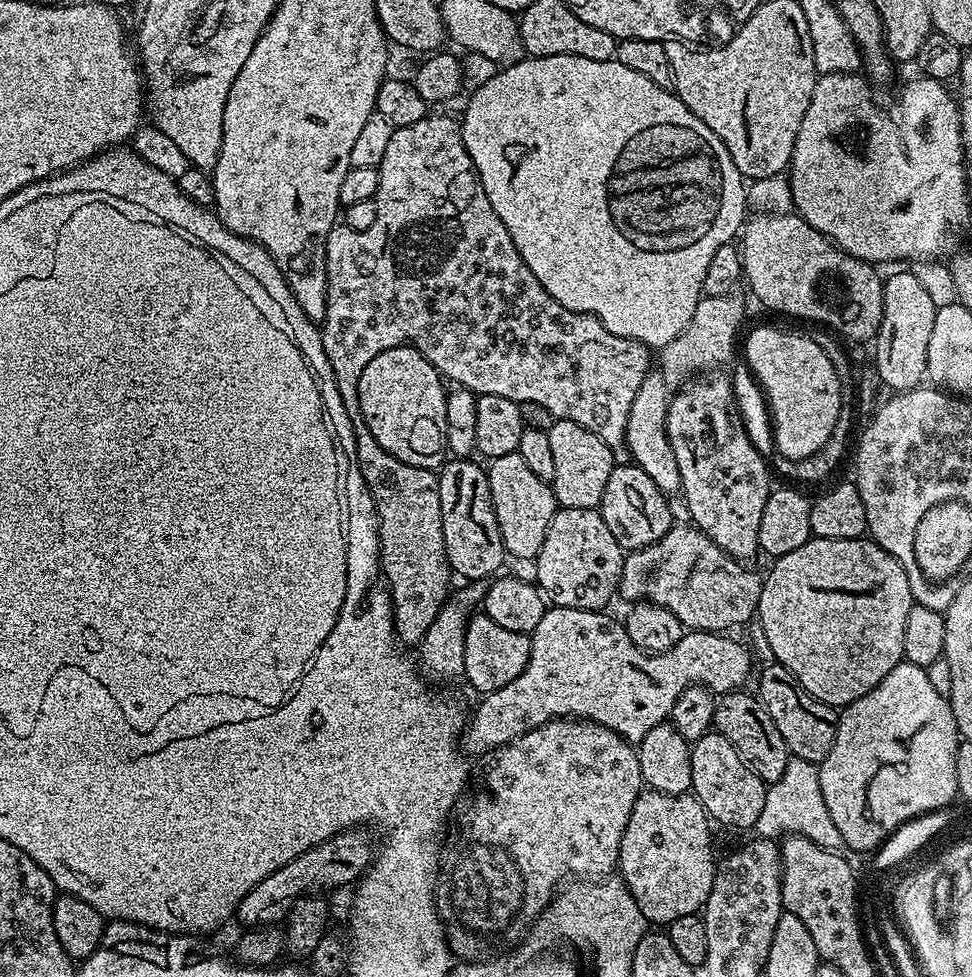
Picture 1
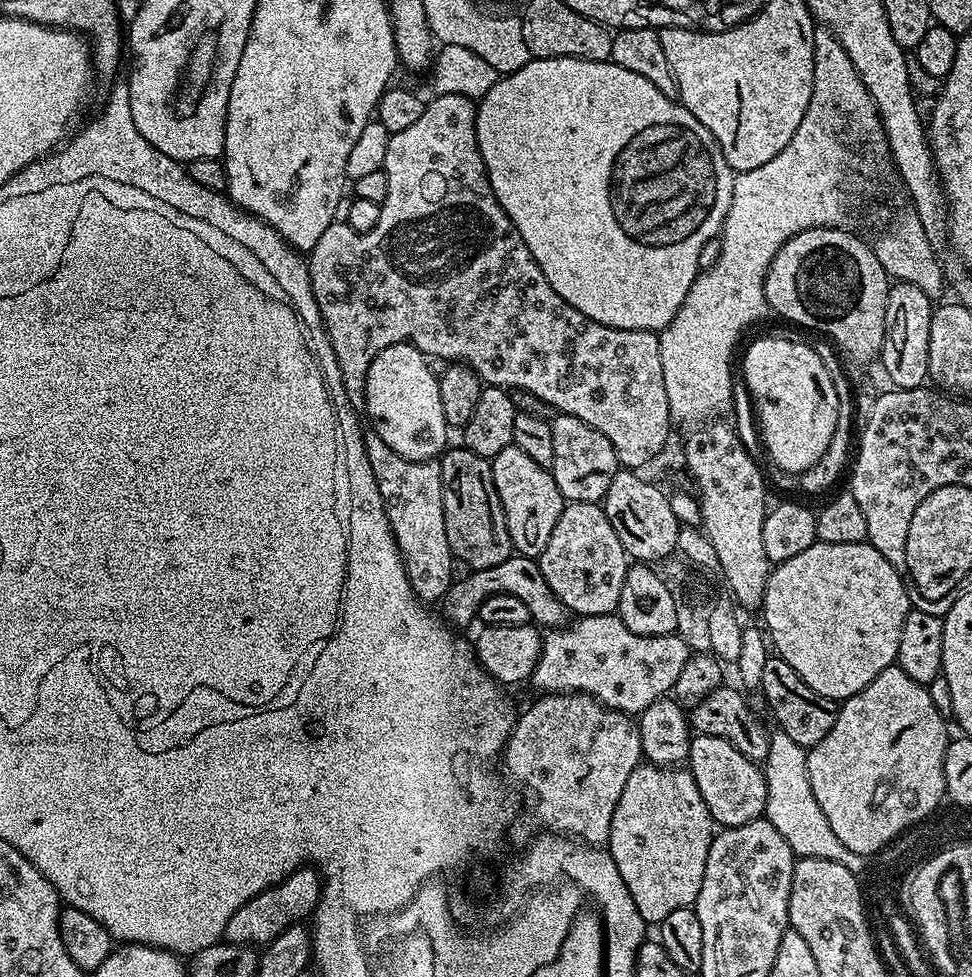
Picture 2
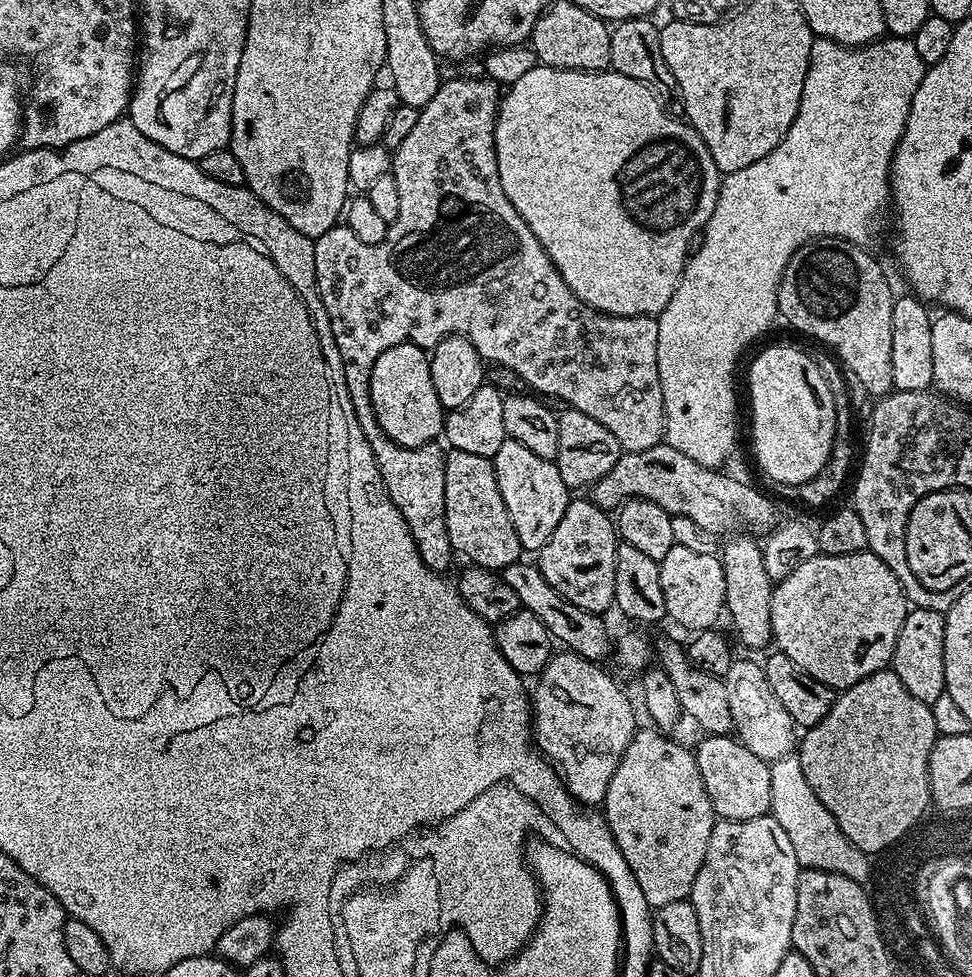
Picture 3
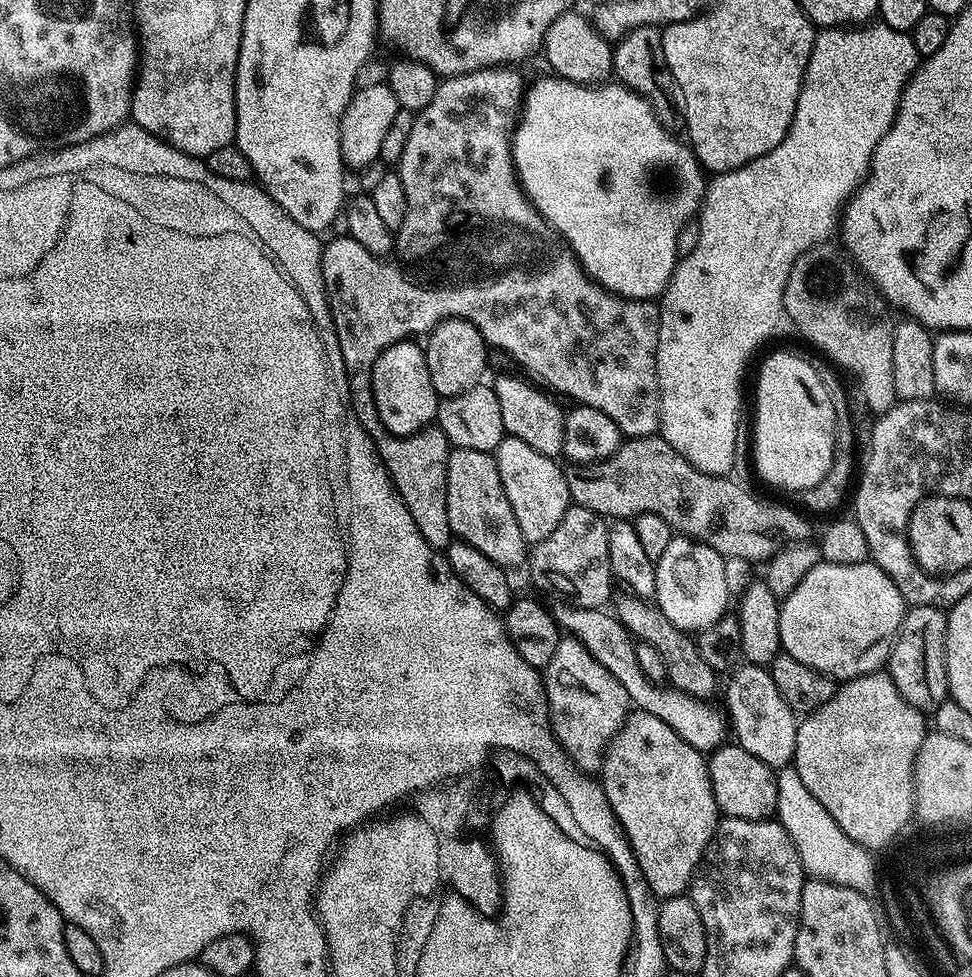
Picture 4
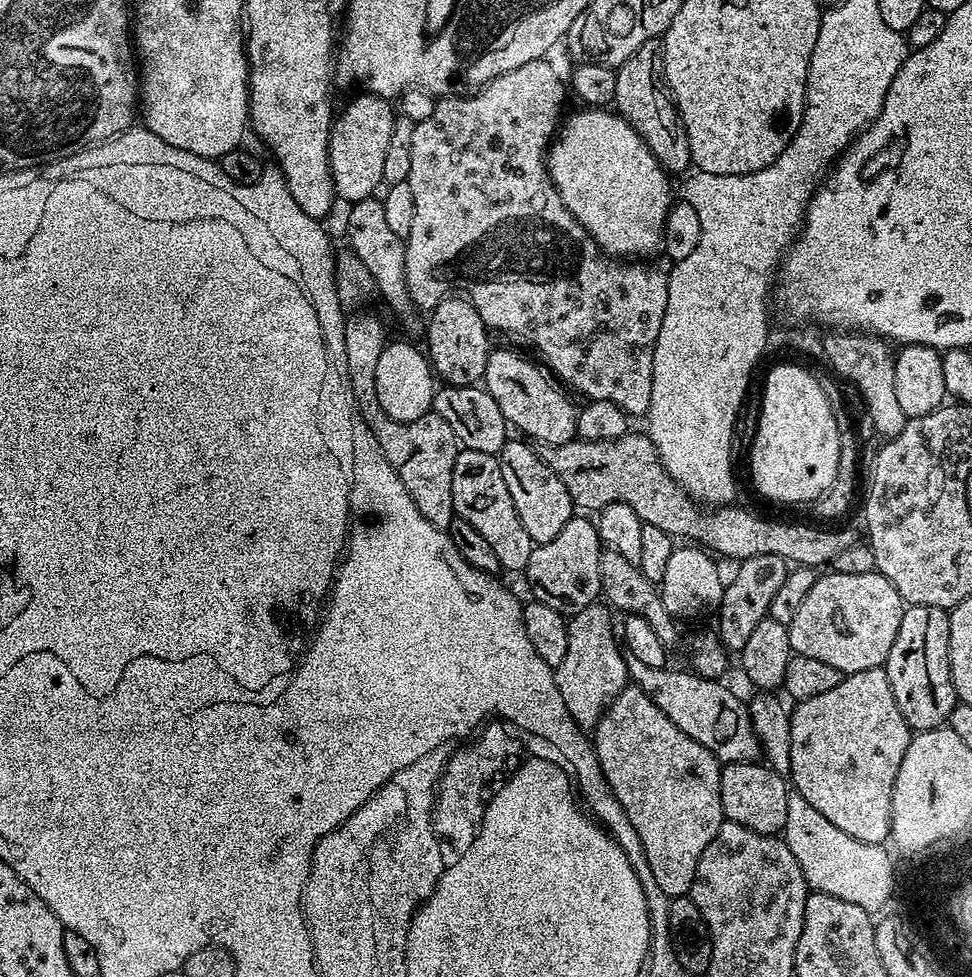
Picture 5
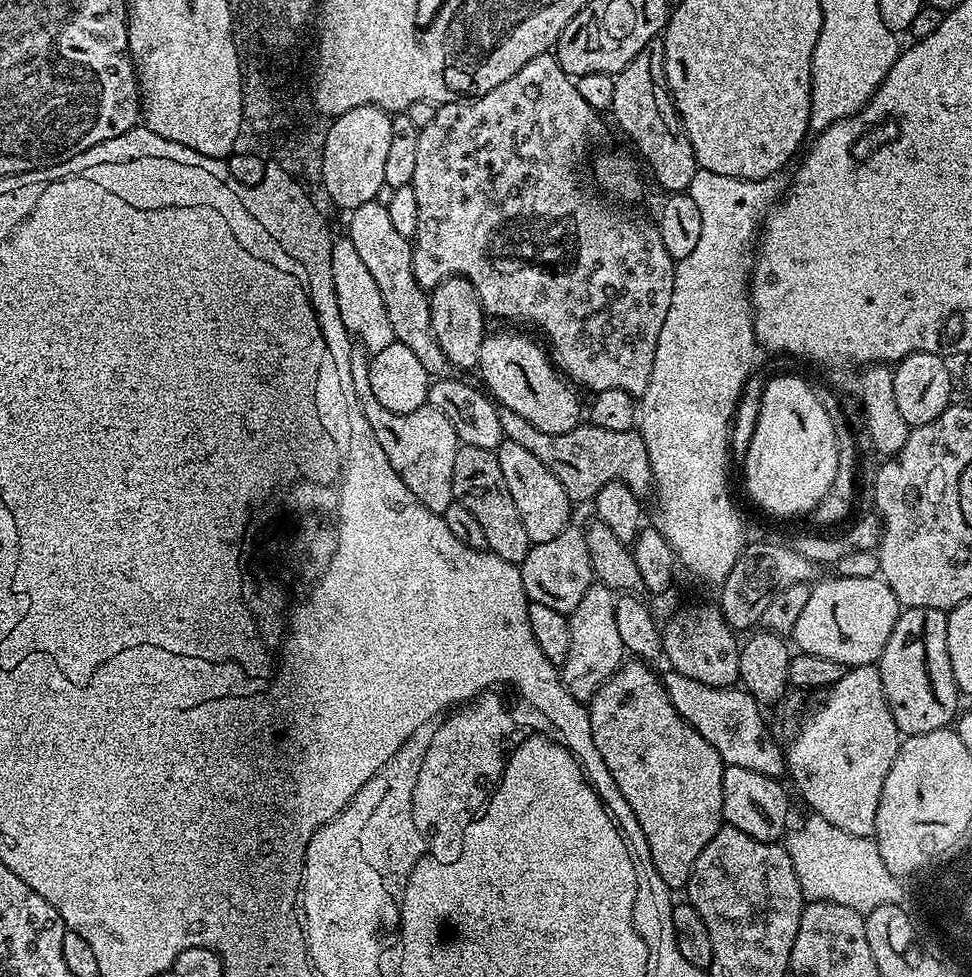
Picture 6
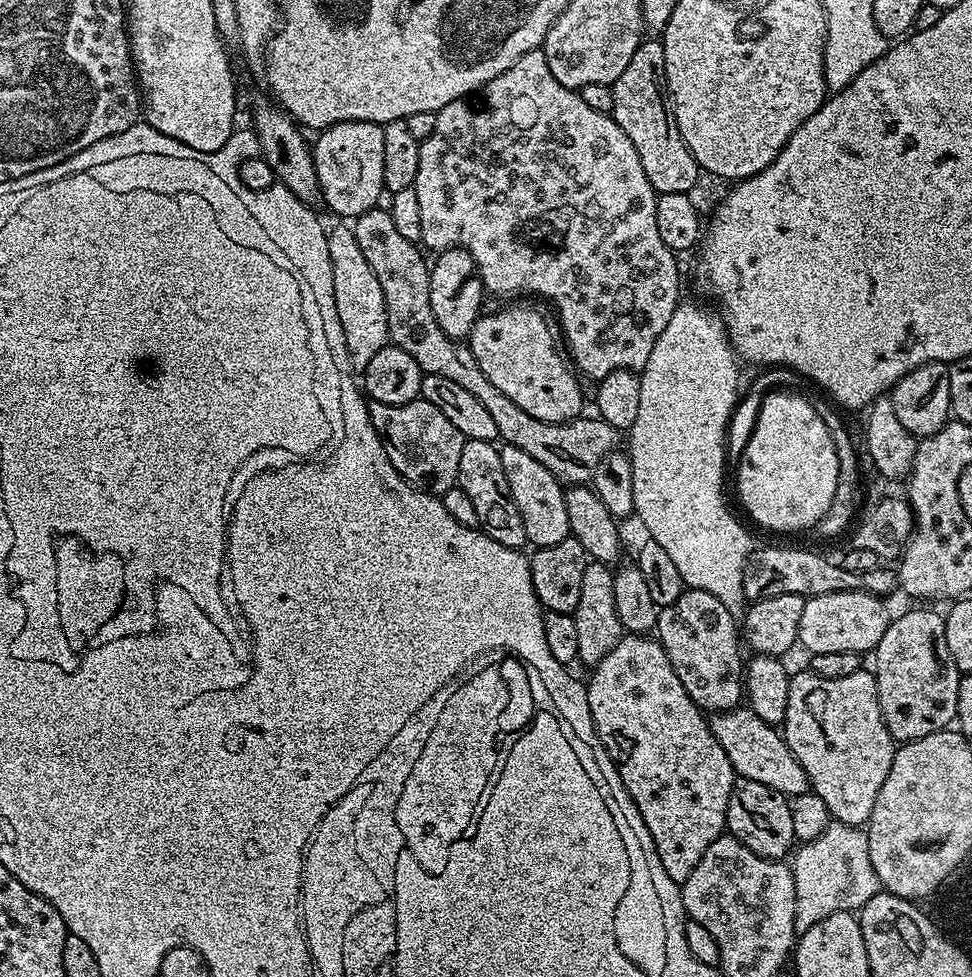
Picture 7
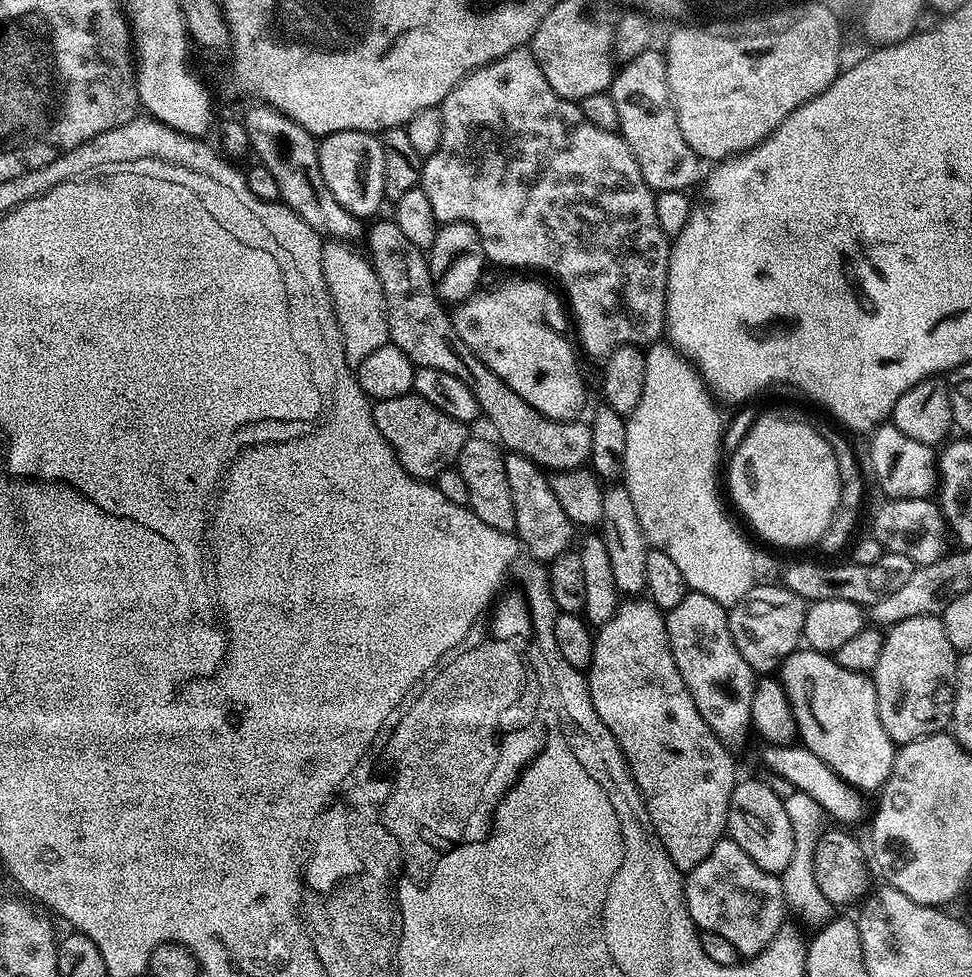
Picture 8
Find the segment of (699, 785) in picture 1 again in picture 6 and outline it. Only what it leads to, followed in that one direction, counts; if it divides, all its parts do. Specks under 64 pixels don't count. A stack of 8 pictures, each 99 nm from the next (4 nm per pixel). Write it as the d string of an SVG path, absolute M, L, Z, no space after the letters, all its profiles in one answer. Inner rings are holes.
M727 765L722 778L722 802L724 803L724 820L731 827L750 834L758 842L777 843L789 831L788 796L784 793L781 781L775 776L758 774L742 766Z

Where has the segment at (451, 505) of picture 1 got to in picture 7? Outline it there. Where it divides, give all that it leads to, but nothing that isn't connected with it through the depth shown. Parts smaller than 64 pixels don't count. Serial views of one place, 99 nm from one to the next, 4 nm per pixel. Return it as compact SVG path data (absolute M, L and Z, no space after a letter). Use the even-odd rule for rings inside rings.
M465 439L458 474L458 487L466 490L484 533L494 538L494 542L502 542L502 546L523 549L528 544L526 526L522 526L522 514L518 514L518 506L510 494L510 482L506 482L506 470L502 470L500 448L491 440Z

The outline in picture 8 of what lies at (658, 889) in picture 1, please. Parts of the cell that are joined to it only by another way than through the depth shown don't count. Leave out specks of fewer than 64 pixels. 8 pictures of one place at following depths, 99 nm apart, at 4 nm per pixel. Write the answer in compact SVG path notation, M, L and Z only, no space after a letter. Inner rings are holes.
M636 598L621 603L610 618L610 622L599 625L598 631L595 633L592 642L592 663L588 665L586 675L590 698L594 702L596 720L603 728L610 730L610 734L614 734L624 759L628 761L628 768L632 771L632 779L636 781L636 786L639 788L641 796L644 797L644 809L648 812L649 822L662 846L665 847L668 855L667 860L674 862L674 866L682 874L687 874L694 866L698 866L698 862L702 862L702 858L706 858L706 854L710 854L710 850L714 850L716 843L725 835L728 827L730 794L736 785L738 773L736 773L736 764L732 761L731 754L728 753L731 752L729 745L718 739L710 730L710 726L706 726L702 714L698 714L698 706L694 706L694 698L690 698L690 690L686 690L686 682L682 682L682 674L678 674L678 666L674 666L674 654L670 654L670 642L666 634L664 617L665 613L647 598Z

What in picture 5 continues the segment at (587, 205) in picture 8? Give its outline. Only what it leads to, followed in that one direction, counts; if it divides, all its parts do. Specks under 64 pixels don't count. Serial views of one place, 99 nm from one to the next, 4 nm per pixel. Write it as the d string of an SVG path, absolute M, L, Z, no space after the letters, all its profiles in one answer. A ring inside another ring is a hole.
M547 59L526 62L526 66L518 66L518 70L510 70L510 74L494 78L479 92L437 99L430 118L416 124L410 150L410 174L407 179L414 194L414 223L410 225L410 234L404 246L408 296L417 309L431 310L453 291L452 283L456 280L457 286L461 288L457 289L476 307L485 328L493 333L505 332L506 335L537 348L541 356L539 359L547 365L550 372L552 367L551 375L561 376L556 378L563 381L573 393L581 392L588 400L614 402L623 412L627 412L629 417L643 417L650 406L650 390L654 378L654 346L658 330L662 330L662 318L666 314L668 272L660 268L643 268L640 265L643 263L621 262L609 256L596 245L594 238L576 221L574 214L570 214L570 210L562 202L558 190L552 184L552 179L548 177L546 149L558 131L560 111L564 108L566 84L565 81L564 84L560 81L555 66L548 63Z

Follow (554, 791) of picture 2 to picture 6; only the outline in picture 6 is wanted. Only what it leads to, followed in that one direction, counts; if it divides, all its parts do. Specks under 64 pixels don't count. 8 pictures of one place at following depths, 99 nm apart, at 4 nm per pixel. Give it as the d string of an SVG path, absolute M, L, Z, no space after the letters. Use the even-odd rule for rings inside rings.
M594 582L586 594L582 594L582 602L578 602L568 616L570 654L566 654L566 662L562 666L562 679L578 701L591 701L592 695L625 663L622 637L618 635L618 626L614 622L616 597L617 593L605 584Z

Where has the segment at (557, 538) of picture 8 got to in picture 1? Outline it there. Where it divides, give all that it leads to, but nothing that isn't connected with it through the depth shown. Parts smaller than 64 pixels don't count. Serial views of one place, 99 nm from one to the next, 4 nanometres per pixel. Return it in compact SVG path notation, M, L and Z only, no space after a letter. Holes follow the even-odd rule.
M515 451L491 461L486 471L505 553L509 557L517 556L520 560L535 561L536 555L542 550L542 542L546 542L546 530L550 530L550 522L558 507L552 485L542 482L538 474L533 474Z

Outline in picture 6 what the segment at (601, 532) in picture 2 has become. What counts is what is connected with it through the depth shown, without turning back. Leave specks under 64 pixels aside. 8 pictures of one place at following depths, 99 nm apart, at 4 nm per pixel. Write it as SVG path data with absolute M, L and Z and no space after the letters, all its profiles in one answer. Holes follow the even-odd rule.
M569 526L558 534L558 538L550 538L550 542L532 544L526 558L518 566L522 586L526 590L529 601L533 604L551 606L553 610L571 614L574 606L582 602L582 594L594 583L590 566L590 550L586 550L584 528Z

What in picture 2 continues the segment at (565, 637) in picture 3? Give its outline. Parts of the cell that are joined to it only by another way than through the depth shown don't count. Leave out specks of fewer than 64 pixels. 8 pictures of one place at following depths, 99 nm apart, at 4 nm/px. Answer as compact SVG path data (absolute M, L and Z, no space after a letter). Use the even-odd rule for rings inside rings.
M514 554L506 558L506 562L498 562L498 566L478 568L467 574L469 576L464 576L461 580L459 577L449 586L448 593L442 601L442 607L444 607L442 616L449 625L457 626L456 624L468 624L471 620L475 621L482 602L498 594L508 594L522 601L529 617L541 629L555 630L569 623L570 613L567 606L552 593L546 578L542 578L539 563L533 557Z

